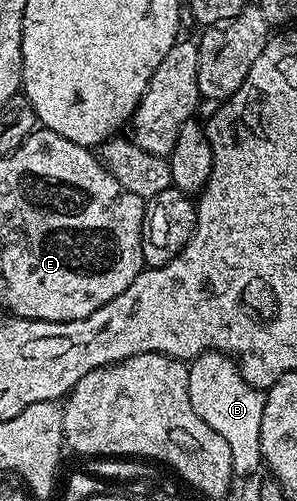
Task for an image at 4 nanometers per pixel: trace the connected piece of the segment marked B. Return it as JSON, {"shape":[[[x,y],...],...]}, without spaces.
{"shape":[[[207,350],[205,354],[189,363],[188,396],[192,400],[192,408],[196,408],[196,416],[212,428],[212,432],[220,432],[224,440],[228,440],[228,448],[232,448],[232,468],[239,479],[254,474],[263,465],[260,448],[260,418],[264,412],[266,395],[255,386],[250,386],[238,368],[238,363],[229,354],[217,350]]]}

